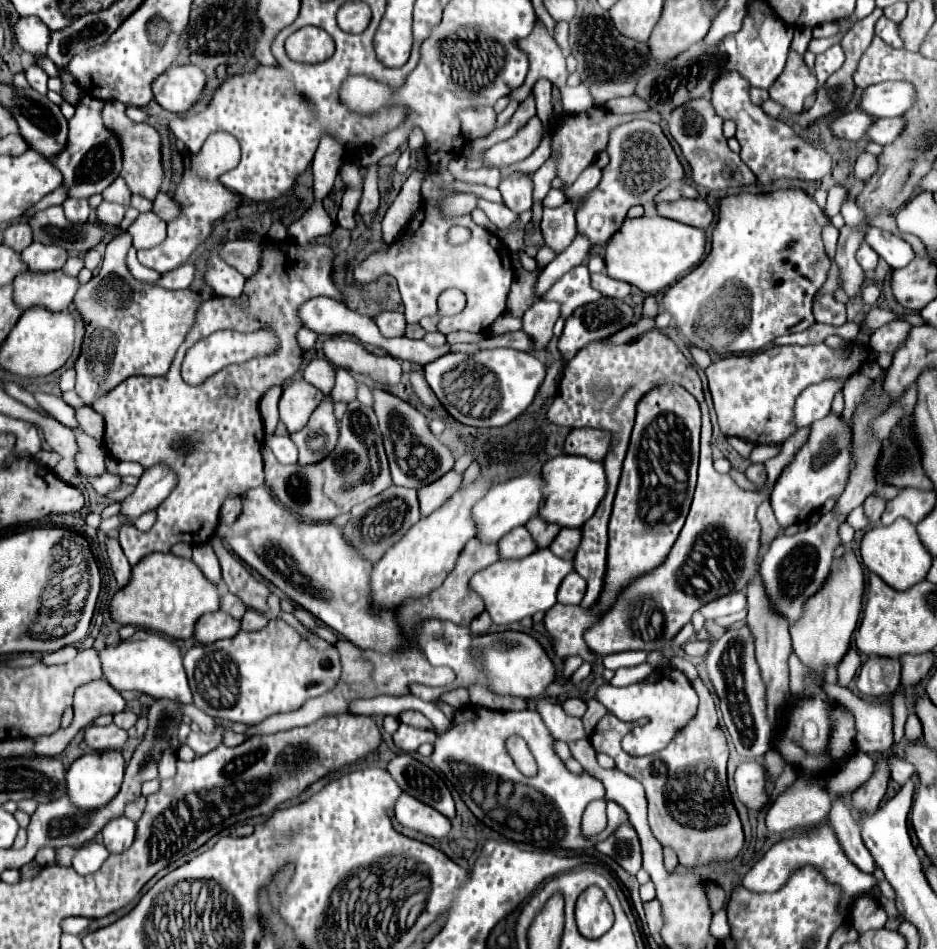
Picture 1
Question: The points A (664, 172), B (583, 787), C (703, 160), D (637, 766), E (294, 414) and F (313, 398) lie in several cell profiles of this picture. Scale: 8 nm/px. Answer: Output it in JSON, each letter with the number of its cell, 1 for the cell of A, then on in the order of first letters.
{"A":1,"B":2,"C":3,"D":4,"E":5,"F":5}

